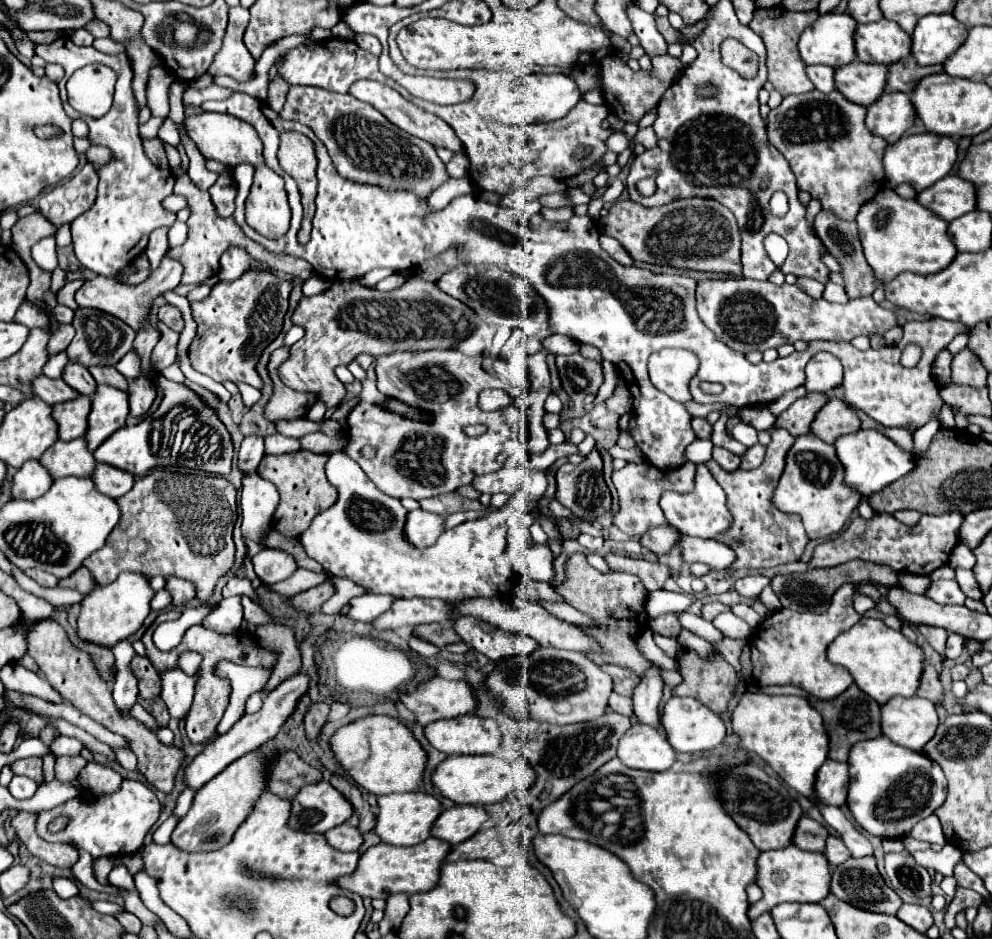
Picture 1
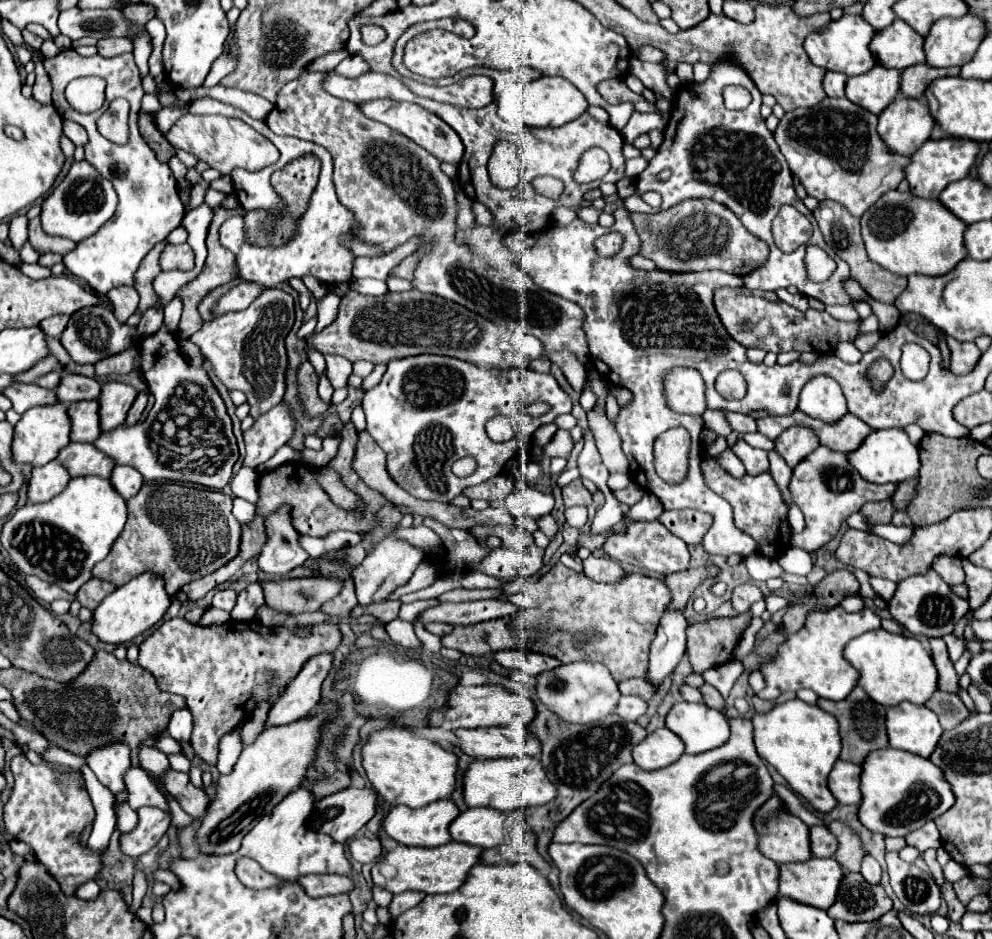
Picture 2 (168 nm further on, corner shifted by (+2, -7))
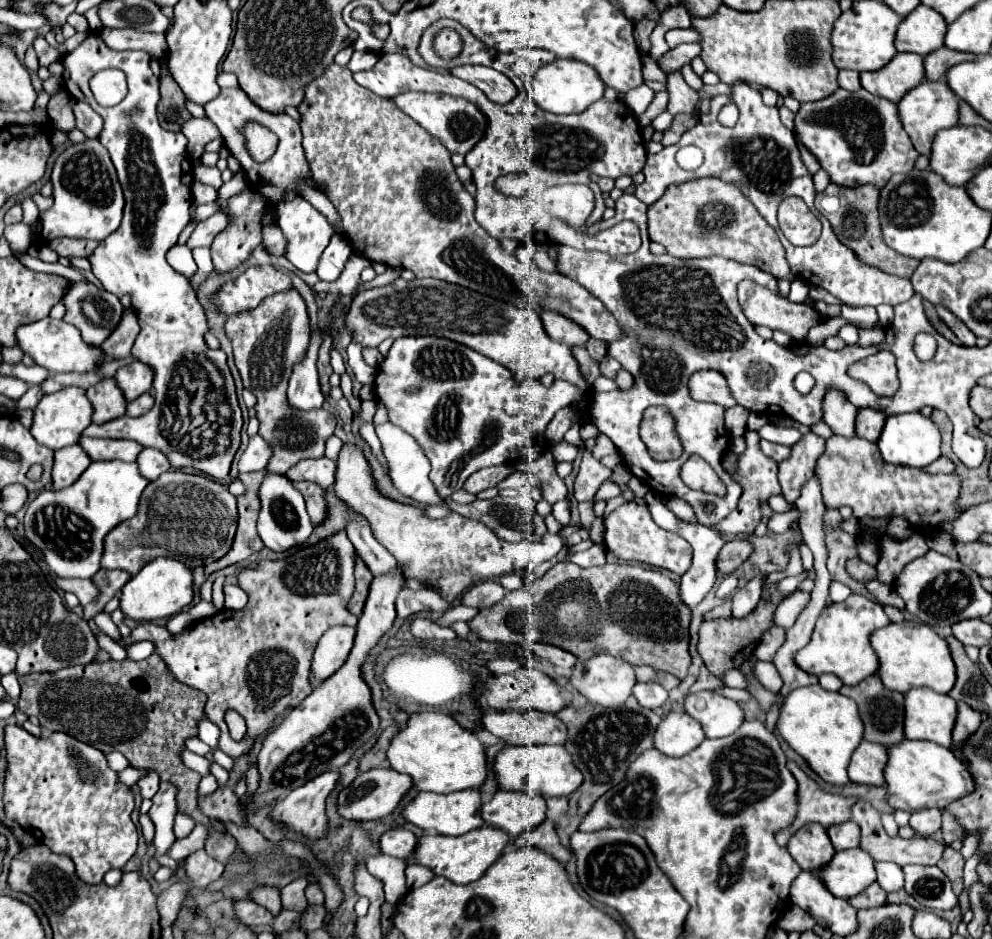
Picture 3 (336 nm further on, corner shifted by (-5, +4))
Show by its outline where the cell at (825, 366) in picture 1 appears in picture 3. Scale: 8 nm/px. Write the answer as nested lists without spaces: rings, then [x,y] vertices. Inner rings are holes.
[[[832,389],[832,393],[824,397],[822,409],[824,409],[824,421],[834,431],[834,435],[840,435],[840,437],[856,435],[858,409],[850,401],[844,401],[842,393],[836,393],[836,389]]]

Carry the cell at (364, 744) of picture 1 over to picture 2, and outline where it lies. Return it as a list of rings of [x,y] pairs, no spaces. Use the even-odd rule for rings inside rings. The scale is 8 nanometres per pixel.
[[[383,728],[375,730],[367,742],[361,744],[361,766],[371,788],[389,804],[405,804],[423,808],[429,802],[449,798],[455,788],[457,756],[417,736],[409,728]]]

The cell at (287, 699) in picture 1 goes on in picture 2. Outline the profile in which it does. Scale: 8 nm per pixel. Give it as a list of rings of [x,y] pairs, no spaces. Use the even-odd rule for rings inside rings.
[[[317,654],[311,660],[307,660],[301,672],[291,680],[291,684],[287,684],[283,694],[275,700],[265,720],[265,728],[291,724],[313,714],[319,702],[321,682],[325,680],[329,670],[331,654]]]

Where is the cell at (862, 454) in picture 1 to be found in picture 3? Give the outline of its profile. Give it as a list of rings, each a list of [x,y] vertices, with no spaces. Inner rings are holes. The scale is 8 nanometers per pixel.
[[[914,411],[904,415],[892,415],[886,419],[882,437],[878,441],[878,449],[884,461],[888,463],[908,465],[908,467],[926,467],[940,457],[940,443],[942,443],[942,435],[938,425],[932,421],[932,417],[926,417],[920,411]]]

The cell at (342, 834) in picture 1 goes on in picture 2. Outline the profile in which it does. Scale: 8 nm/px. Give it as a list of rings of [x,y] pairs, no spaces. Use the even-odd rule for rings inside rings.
[[[351,838],[347,840],[347,848],[349,848],[349,854],[353,860],[361,862],[361,864],[369,864],[369,862],[375,862],[379,860],[381,856],[381,842],[375,838]]]

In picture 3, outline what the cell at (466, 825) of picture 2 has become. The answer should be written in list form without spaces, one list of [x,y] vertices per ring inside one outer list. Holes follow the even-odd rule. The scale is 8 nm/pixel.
[[[498,791],[492,801],[482,805],[482,819],[494,827],[504,829],[510,837],[518,837],[520,833],[540,825],[546,819],[546,799],[540,793],[520,793],[520,791]]]

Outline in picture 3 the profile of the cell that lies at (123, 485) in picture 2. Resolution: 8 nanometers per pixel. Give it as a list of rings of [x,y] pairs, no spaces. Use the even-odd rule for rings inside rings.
[[[144,449],[138,457],[138,465],[140,465],[140,471],[144,473],[144,477],[148,477],[150,481],[154,481],[162,473],[170,471],[170,461],[164,453],[160,453],[160,449]]]

